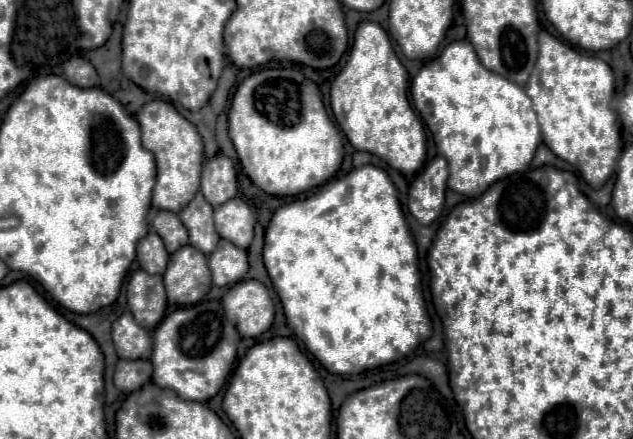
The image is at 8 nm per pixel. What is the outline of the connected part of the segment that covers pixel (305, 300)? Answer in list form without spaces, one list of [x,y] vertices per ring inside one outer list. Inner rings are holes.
[[[363,165],[357,167],[353,171],[349,171],[345,177],[341,179],[333,179],[329,181],[321,191],[317,191],[315,195],[309,195],[305,199],[297,199],[281,209],[275,211],[275,215],[271,217],[271,223],[265,231],[265,249],[263,249],[263,261],[267,267],[267,273],[273,281],[273,287],[281,299],[285,317],[287,317],[287,325],[289,329],[303,341],[305,349],[329,371],[329,373],[339,373],[339,375],[351,375],[351,373],[361,373],[367,369],[375,369],[381,365],[389,365],[395,363],[403,357],[407,357],[409,353],[413,353],[423,341],[427,341],[431,337],[431,321],[427,317],[427,307],[425,307],[425,287],[421,287],[421,279],[419,279],[419,269],[417,269],[417,247],[413,241],[413,235],[409,231],[407,219],[401,211],[401,203],[397,199],[397,189],[391,181],[389,185],[389,175],[375,165]]]

